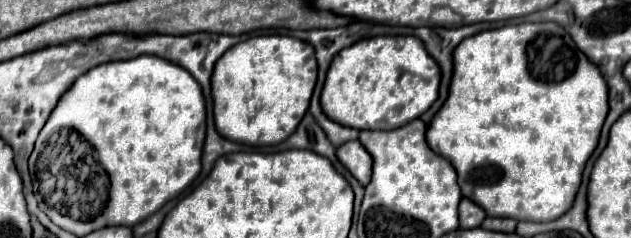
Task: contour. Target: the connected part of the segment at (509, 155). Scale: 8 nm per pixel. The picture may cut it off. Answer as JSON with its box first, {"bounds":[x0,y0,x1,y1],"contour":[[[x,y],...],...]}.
{"bounds":[427,22,609,222],"contour":[[[523,22],[523,24],[503,26],[497,30],[479,32],[475,36],[465,38],[455,48],[453,62],[455,62],[455,70],[453,70],[451,92],[427,130],[427,144],[433,152],[441,154],[453,164],[459,176],[461,194],[473,200],[475,204],[479,204],[487,212],[487,216],[505,216],[505,218],[527,220],[527,222],[549,222],[549,220],[557,220],[557,216],[563,216],[573,206],[573,200],[581,186],[583,168],[597,148],[605,116],[609,114],[609,90],[605,88],[605,78],[601,76],[601,72],[597,72],[597,66],[591,64],[591,60],[587,60],[587,56],[573,44],[569,34],[559,24],[553,24],[553,22],[539,22],[539,24]]]}

